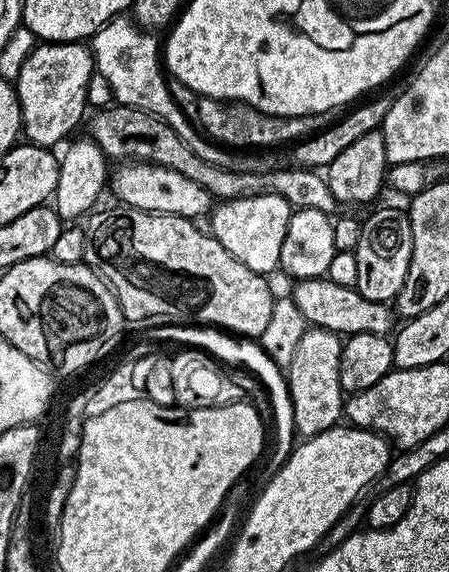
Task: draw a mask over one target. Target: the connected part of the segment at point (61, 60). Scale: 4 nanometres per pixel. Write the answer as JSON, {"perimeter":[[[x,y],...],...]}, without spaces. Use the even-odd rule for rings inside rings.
{"perimeter":[[[43,42],[31,52],[21,66],[17,81],[23,127],[30,143],[54,149],[55,144],[62,145],[72,135],[70,132],[83,120],[83,111],[88,111],[87,87],[94,72],[95,59],[83,42]]]}

